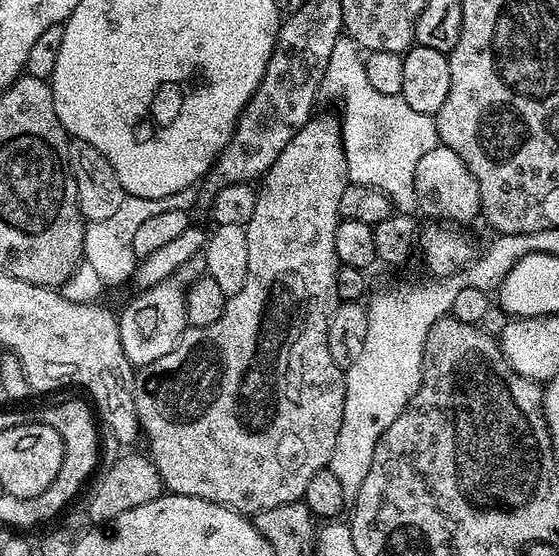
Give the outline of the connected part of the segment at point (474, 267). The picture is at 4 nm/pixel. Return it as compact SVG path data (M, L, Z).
M501 234L493 239L469 266L449 278L428 280L425 286L384 290L367 299L366 344L362 344L358 360L344 370L346 400L342 408L342 428L338 428L338 440L334 440L334 452L327 464L327 469L332 470L342 484L342 492L355 496L358 488L362 488L362 480L366 480L366 472L370 472L374 448L382 432L398 420L414 392L418 392L426 336L439 318L451 315L454 296L467 286L499 287L510 268L528 254L522 250L524 240L528 240L525 234Z

